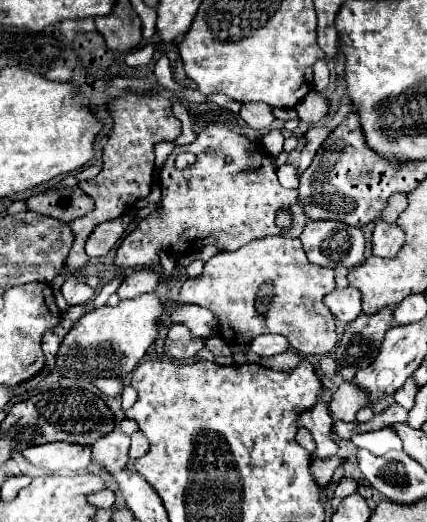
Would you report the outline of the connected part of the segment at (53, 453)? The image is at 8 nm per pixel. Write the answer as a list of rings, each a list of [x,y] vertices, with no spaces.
[[[44,443],[32,445],[22,453],[34,467],[46,471],[82,471],[92,463],[92,447],[76,443]]]

